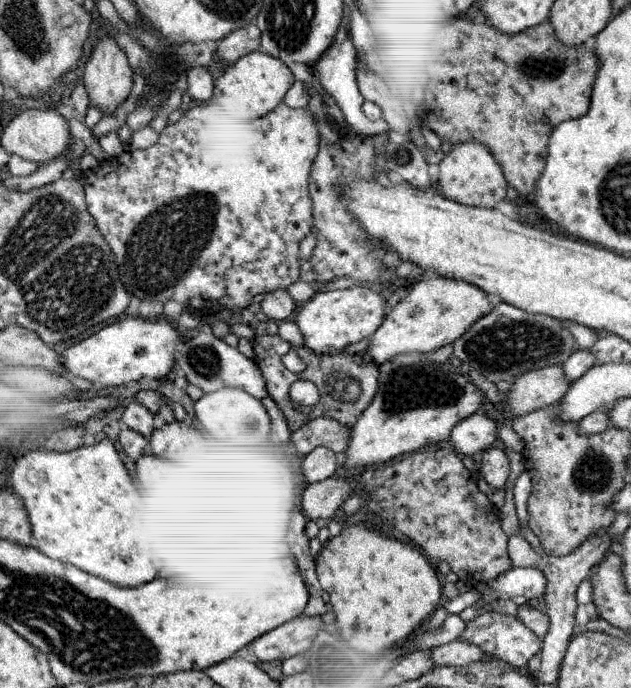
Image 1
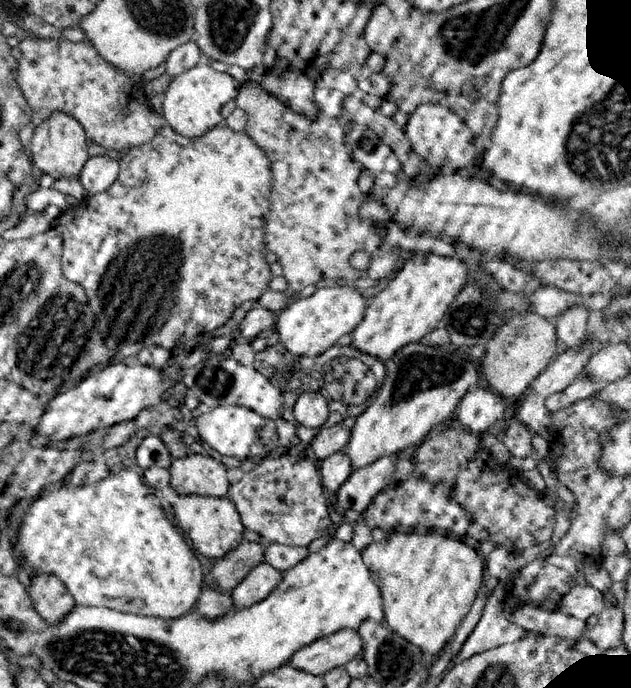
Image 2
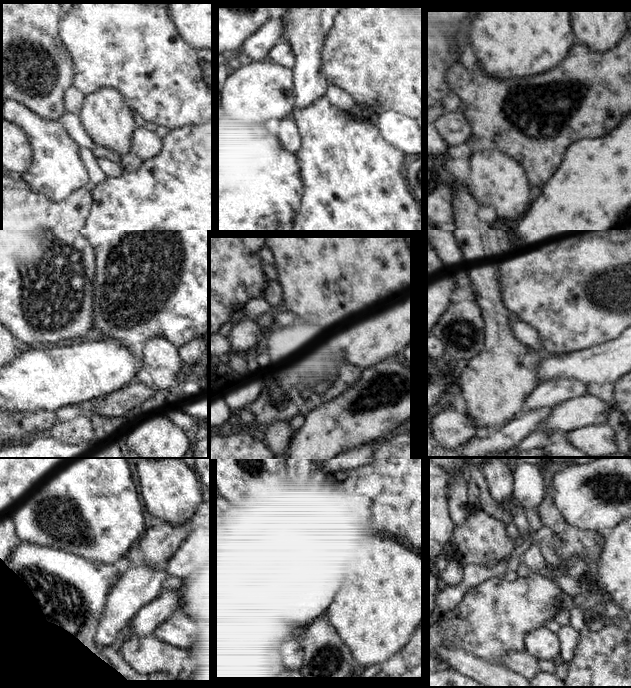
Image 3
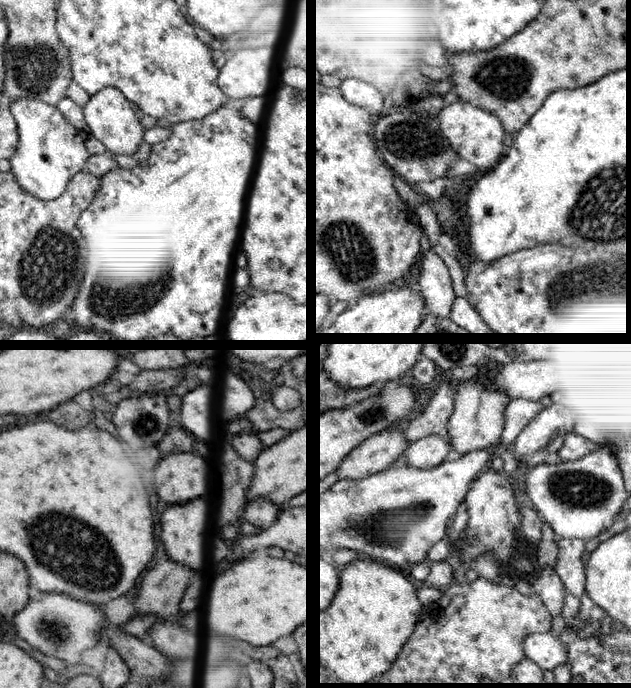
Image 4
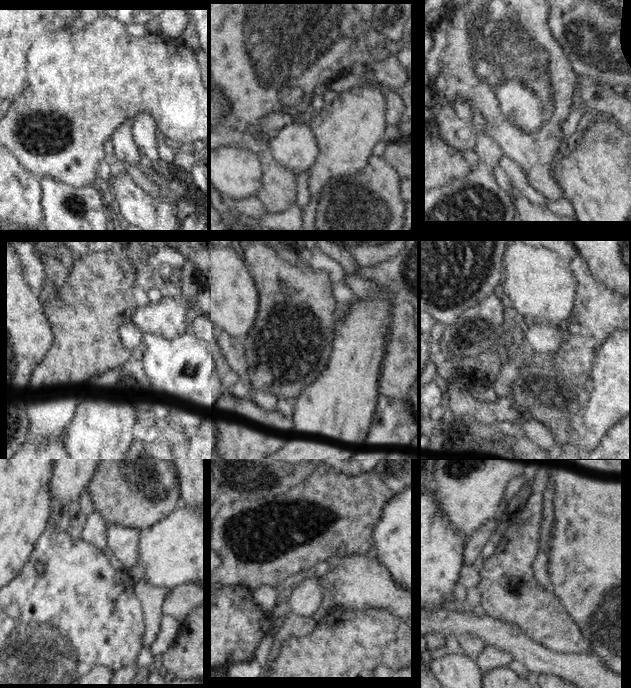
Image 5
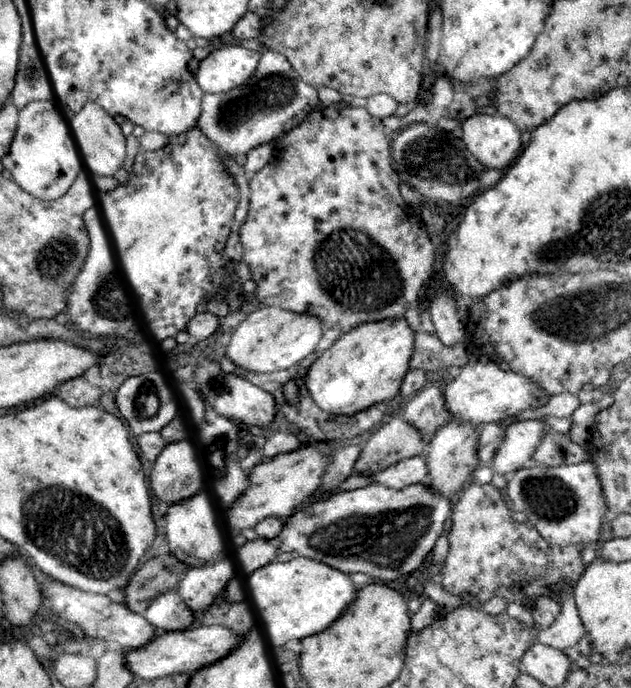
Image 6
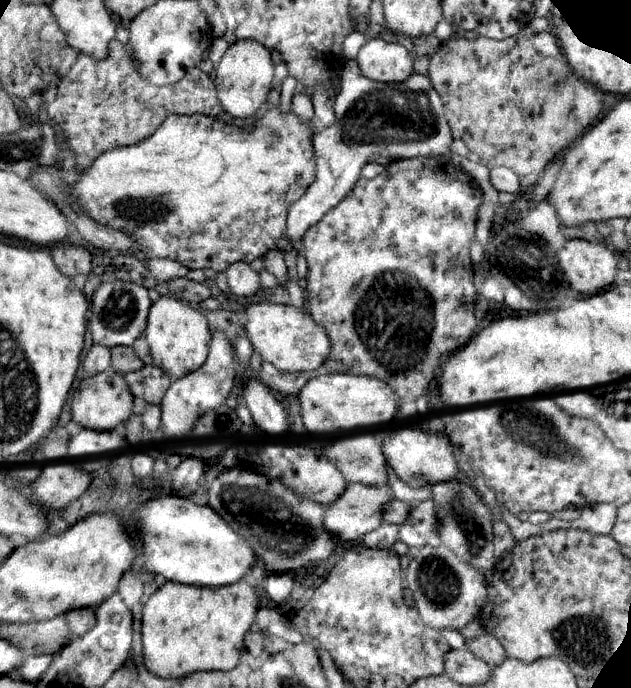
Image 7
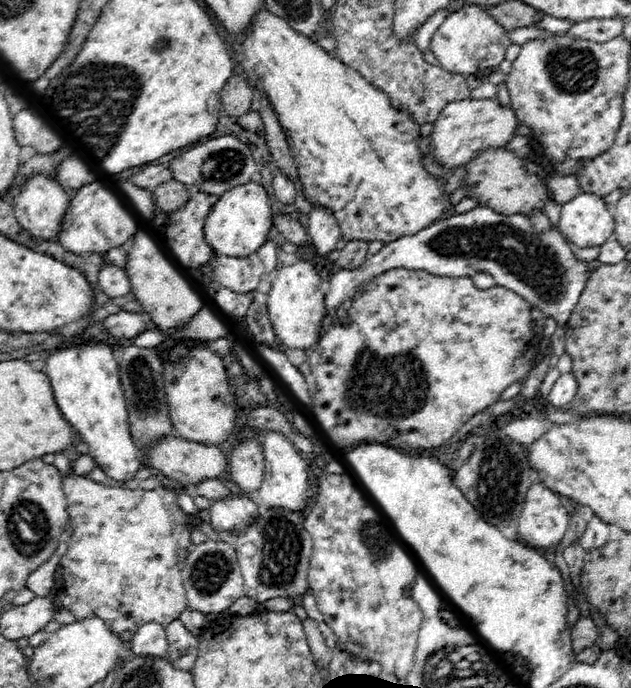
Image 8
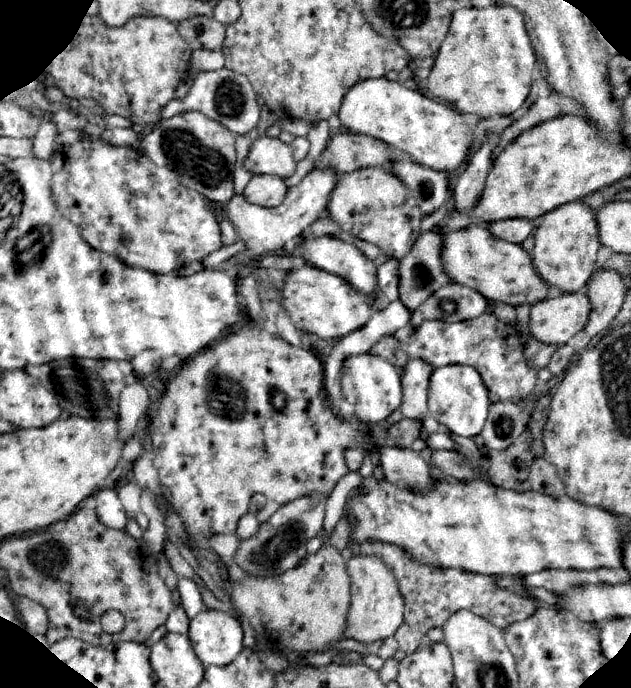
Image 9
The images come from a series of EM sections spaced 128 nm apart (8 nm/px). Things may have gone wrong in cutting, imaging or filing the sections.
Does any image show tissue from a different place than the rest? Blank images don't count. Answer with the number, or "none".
5

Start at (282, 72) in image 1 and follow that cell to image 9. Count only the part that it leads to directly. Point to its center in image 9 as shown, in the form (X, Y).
(215, 637)

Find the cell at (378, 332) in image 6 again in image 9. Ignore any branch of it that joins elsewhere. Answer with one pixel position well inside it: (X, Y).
(316, 300)

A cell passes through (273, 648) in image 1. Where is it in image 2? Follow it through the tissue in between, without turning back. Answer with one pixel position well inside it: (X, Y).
(340, 648)

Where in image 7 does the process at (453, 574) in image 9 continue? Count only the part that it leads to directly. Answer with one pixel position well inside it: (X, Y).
(99, 106)

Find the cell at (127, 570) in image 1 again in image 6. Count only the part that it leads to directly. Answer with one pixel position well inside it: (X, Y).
(61, 482)

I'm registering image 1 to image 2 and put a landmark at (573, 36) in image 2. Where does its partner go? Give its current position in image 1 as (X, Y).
(629, 93)

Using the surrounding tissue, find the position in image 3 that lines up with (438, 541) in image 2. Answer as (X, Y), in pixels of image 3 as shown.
(396, 538)

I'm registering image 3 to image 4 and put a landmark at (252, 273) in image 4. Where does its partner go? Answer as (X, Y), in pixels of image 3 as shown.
(273, 300)

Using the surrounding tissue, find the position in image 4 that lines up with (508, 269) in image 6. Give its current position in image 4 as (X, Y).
(496, 254)

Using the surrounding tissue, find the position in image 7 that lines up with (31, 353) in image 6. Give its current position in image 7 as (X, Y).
(51, 210)

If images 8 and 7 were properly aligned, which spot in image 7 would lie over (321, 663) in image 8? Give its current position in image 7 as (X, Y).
(572, 538)

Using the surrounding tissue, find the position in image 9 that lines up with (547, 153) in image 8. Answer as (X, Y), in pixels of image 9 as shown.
(290, 650)

